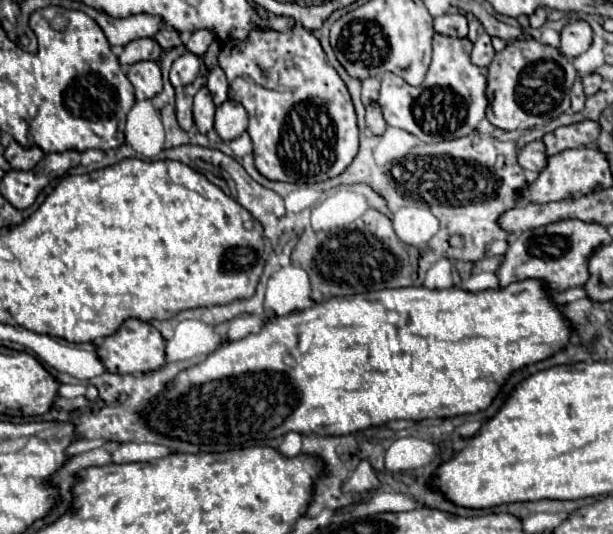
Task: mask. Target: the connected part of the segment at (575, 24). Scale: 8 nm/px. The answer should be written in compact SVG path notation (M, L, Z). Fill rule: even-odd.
M578 19L578 21L570 21L570 23L560 31L560 35L562 35L560 53L566 55L568 59L572 59L572 57L582 55L582 53L590 47L594 33L592 33L592 29L590 29L590 25L588 25L586 21Z

